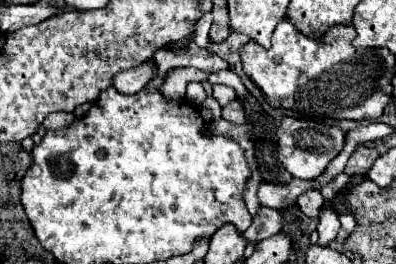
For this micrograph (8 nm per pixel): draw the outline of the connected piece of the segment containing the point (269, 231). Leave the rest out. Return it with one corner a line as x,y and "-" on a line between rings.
260,206
258,208
258,214
252,218
252,224
250,228
244,232
246,240
264,240
264,238
270,238
274,234
278,234
282,228
282,218
278,214
278,210
274,208
268,208
268,206

